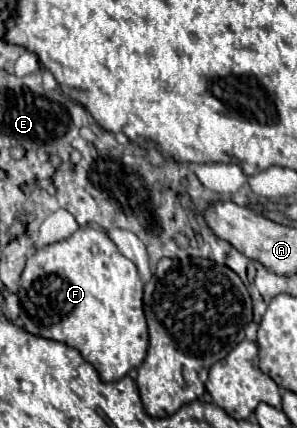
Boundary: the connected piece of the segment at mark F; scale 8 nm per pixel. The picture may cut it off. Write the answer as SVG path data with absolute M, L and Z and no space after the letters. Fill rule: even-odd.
M91 227L77 229L71 237L37 249L21 275L21 313L17 323L39 337L63 341L75 347L91 363L103 381L119 381L145 359L149 333L143 310L143 281L133 261L121 255L107 233Z

